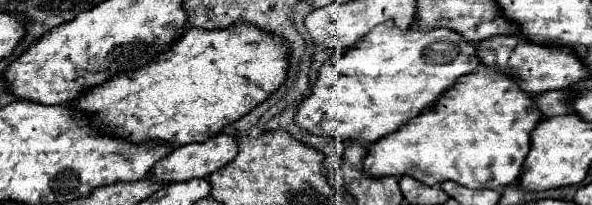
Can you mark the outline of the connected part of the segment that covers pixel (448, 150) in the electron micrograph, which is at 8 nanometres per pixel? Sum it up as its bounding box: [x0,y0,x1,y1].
[363,66,541,188]

